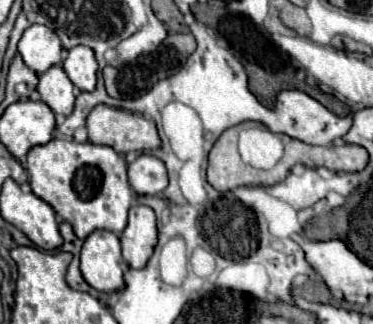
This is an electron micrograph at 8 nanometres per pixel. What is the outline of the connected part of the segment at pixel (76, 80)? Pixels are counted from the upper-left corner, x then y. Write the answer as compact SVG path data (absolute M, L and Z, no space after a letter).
M77 45L67 51L63 59L63 69L69 75L71 83L81 91L93 91L97 83L97 61L93 49Z

